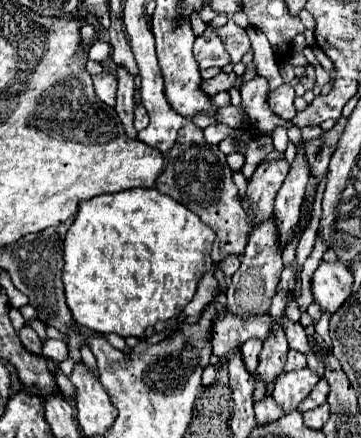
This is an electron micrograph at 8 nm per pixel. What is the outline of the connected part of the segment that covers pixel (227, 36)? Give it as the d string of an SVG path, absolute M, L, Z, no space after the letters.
M228 20L226 26L218 28L216 32L218 32L218 36L220 36L226 52L230 54L232 62L238 64L242 60L242 56L250 50L250 40L246 36L246 30L240 28L240 26L236 26L234 20Z

